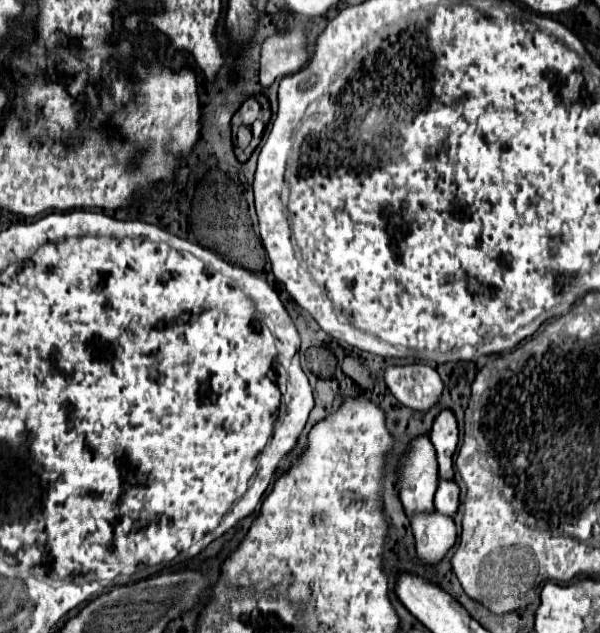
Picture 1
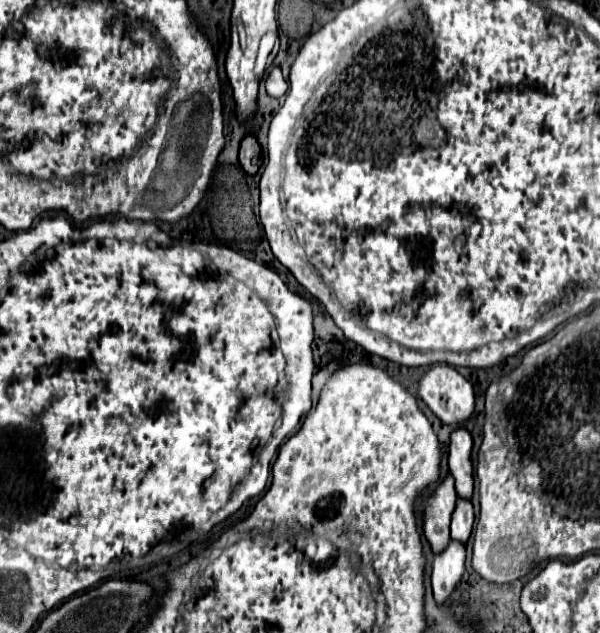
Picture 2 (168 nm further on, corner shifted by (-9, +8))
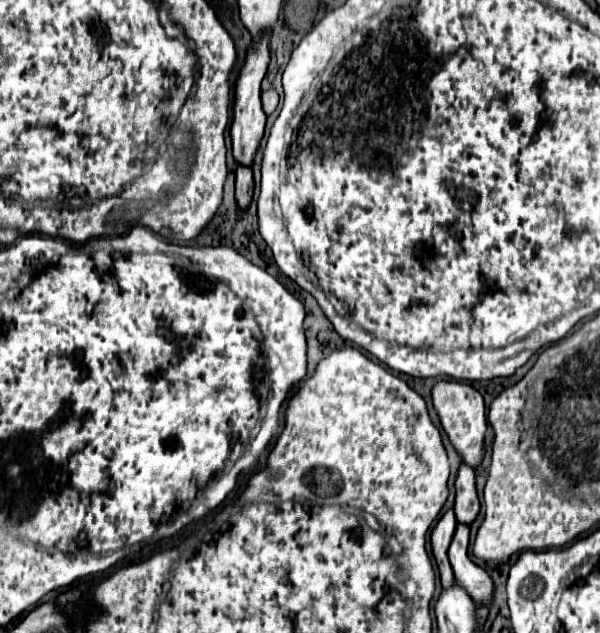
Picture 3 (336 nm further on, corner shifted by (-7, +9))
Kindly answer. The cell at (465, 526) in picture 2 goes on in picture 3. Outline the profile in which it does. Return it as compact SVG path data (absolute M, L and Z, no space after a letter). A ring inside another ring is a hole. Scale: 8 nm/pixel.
M458 524L450 550L448 550L448 558L450 564L454 568L454 576L456 580L468 590L470 598L474 602L490 602L490 594L494 594L494 584L492 578L488 576L488 572L480 566L476 566L470 558L468 558L468 534L470 534L470 526L466 524Z

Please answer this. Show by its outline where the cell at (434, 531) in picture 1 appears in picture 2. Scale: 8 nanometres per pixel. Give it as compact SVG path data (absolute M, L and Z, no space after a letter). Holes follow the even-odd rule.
M450 541L450 547L444 553L434 555L432 589L438 605L444 605L450 599L456 585L460 583L464 575L464 557L466 557L464 545L456 541Z

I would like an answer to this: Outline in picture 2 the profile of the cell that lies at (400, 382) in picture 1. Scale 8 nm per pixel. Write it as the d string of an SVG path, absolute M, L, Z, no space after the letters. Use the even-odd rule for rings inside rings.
M434 365L420 379L420 397L450 427L466 425L476 413L472 385L450 365Z

